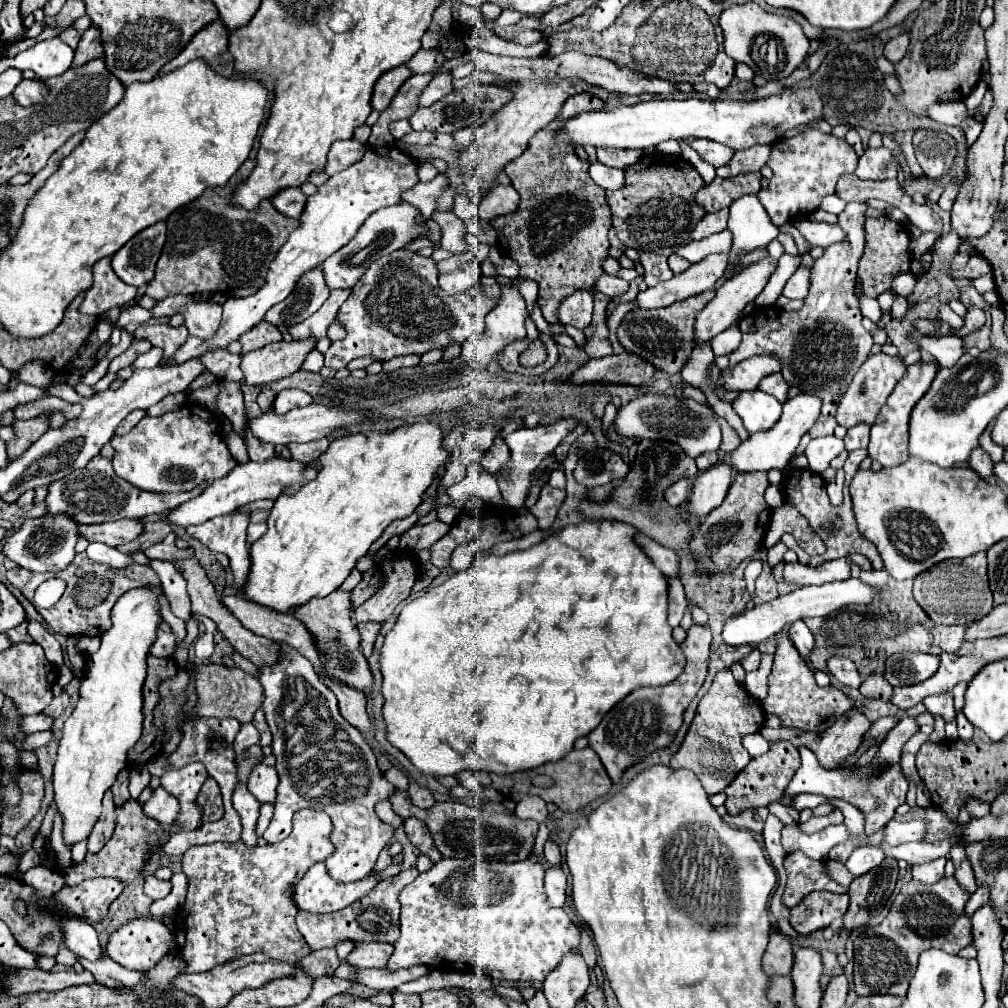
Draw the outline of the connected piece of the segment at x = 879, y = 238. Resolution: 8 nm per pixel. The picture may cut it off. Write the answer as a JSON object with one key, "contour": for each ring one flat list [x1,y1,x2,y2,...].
{"contour":[[867,218,865,220,865,252,859,260,859,270,857,276,863,278,863,294,869,298,877,298,881,292,891,288,891,280,901,274,901,272,909,272,909,264,911,264,911,254,909,254,909,232,905,228,905,224,899,224,891,218]]}

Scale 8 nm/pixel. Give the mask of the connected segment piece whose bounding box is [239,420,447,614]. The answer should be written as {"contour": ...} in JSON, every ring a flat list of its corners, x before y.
{"contour":[[431,420,397,428,387,434,349,434,333,440,327,452,311,464,319,466,317,478,303,484,297,494,283,494,275,500,267,518,267,532,251,544,251,568,239,594,245,600,287,614,307,604,311,598,325,598,335,592,383,530,393,520,409,516,421,504,421,496,433,482,437,468,447,462,447,452,441,448,441,442,443,432,439,424]]}

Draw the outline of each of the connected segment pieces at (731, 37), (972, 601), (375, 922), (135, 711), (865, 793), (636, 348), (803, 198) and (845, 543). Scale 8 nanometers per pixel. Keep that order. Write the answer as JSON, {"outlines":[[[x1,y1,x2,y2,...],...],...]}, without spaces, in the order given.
{"outlines":[[[755,2,727,8,719,16,719,28,723,30,723,46,727,56,735,62,747,64,757,76,765,80,787,78,809,54,809,38,793,18,765,12]],[[973,554,965,560,947,560,935,564,913,580,913,596,917,604,935,624,967,624,977,622,993,608,993,596,987,582,987,556]],[[409,868,391,876,375,886,375,890,367,892,363,898,353,902,351,906,329,912,329,914,303,914,299,912,295,922,297,928,311,950,321,950,327,946,335,946,339,940,353,940,353,942,395,942,399,938,399,892,403,886,413,882,419,876,417,868]],[[161,586,131,590,119,598,111,618,113,626,103,634,101,648,89,656,79,702,63,724,59,756,53,766,55,806,63,818,65,846,87,840,101,814,101,798,127,766,127,750,135,746,143,728,141,688,147,674,147,654,159,628]],[[799,748,799,752,801,752,801,768,793,776,793,780,787,786,785,794,787,796,797,796,801,792,811,792,811,794,823,794,827,798,841,798,849,804,855,804,865,814,865,834,873,834,873,832,881,830,893,818,897,806,906,802,907,780,903,778,903,774,899,770,899,764,881,770,879,776,873,776,871,766,865,766,865,768,855,770,855,772,823,770,811,750]],[[707,290,703,294,675,302,661,310,631,310,617,328,617,340,627,352,639,354,643,360,651,362,657,370,663,370,667,374,677,374,681,372,687,356,691,354,691,334,693,334,695,316,713,296,715,292]],[[809,128,793,138,781,138,773,142,767,166,771,168,771,164,775,164,773,178,769,180,767,188,759,190,757,196,771,222,775,226,783,226,797,216,815,212,825,196,835,194,839,176,845,172,855,172,857,154,845,140,839,140,833,134,823,134,817,128]],[[853,450,853,452,849,452,849,458,845,460,845,468,843,468,843,470,845,470,845,486,843,486,843,504,841,504,841,506,833,506,833,504,829,502,829,496,827,496,827,492,825,492,825,482,823,482,823,478,821,478,821,474,811,472,811,470,799,470,799,468,793,468,793,470,789,470,789,472,785,474,785,482,781,484,781,490,783,490,785,500,787,500,789,504,793,504,793,506,799,510,801,516,807,518,809,528,811,528,817,536,821,536,821,540,823,540,825,546,827,546,825,554,821,554,821,556,809,556,809,554,805,554,804,550,795,542,795,538,793,538,791,534,783,534,781,540,783,540,791,550,797,552,799,562,809,564,809,566,819,566,819,564,827,562,827,558,847,558,847,556,851,556,851,554,857,552,857,554,867,556,875,570,883,570,883,560,879,560,879,552,875,550,875,546,871,546,871,542,867,542,867,540,859,534,859,530,857,530,857,526,855,526,855,516,853,516,853,506,851,506,851,496,849,496,849,482,851,482,851,478,853,478,853,474,857,472,861,460,865,460,865,456,867,456,867,450]]]}

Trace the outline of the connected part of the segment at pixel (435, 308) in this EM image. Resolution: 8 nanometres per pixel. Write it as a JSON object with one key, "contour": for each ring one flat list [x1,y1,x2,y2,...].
{"contour":[[397,250,373,262,339,308,337,322,345,328,347,336,331,344,325,354,325,366,341,370,351,360,363,356,371,356,377,362,407,354,421,356,429,350,445,350,451,344,463,344,471,336,481,336,485,332,485,316,495,306,493,300,483,296,479,286,473,286,471,314,467,314,467,302,445,294,437,284,437,276,433,258,419,256,411,250]]}

